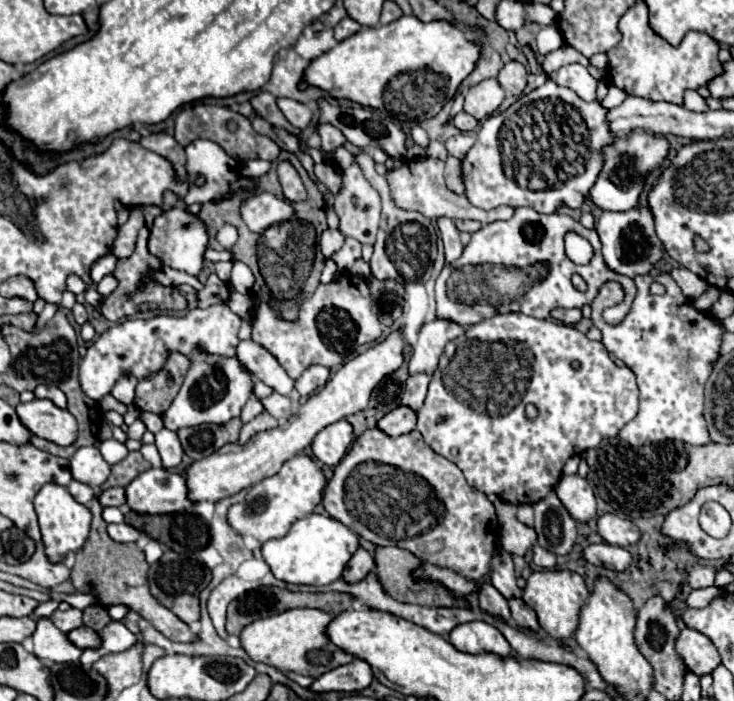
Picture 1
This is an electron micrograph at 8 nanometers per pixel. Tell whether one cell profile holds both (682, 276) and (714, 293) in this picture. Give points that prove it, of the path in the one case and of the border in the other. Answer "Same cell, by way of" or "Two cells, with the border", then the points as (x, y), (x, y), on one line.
Two cells, with the border (693, 301), (696, 300), (696, 298), (699, 298), (705, 292), (707, 285)

